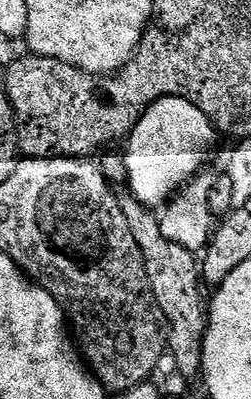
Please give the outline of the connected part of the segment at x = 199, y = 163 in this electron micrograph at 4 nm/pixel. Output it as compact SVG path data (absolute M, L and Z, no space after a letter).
M162 98L139 117L125 145L126 185L142 206L159 208L171 201L196 174L204 169L203 161L217 139L214 124L189 100Z

